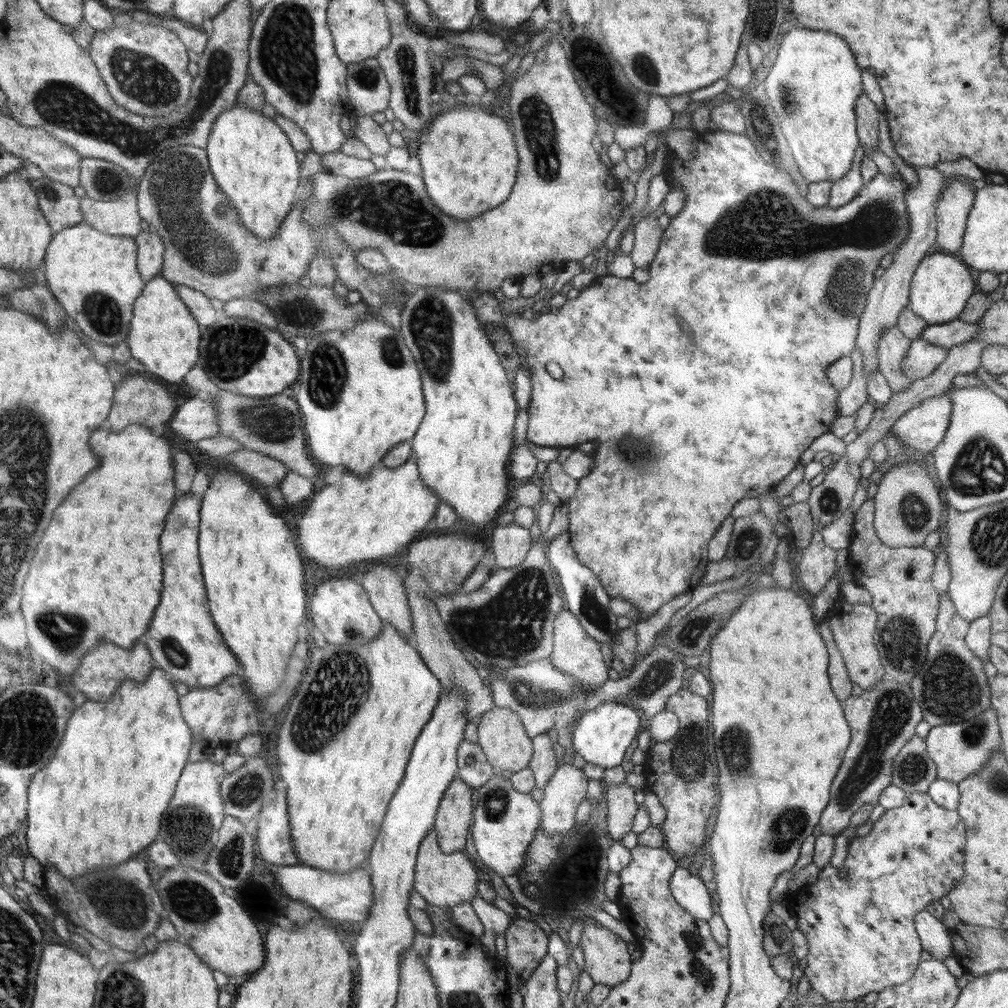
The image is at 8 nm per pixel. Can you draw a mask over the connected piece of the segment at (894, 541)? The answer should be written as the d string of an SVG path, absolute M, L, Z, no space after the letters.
M907 461L894 465L884 473L879 481L878 493L874 501L873 526L879 540L890 548L894 547L920 547L925 544L927 536L934 531L939 531L940 518L942 518L943 503L940 499L934 478L928 474L928 469L922 461Z

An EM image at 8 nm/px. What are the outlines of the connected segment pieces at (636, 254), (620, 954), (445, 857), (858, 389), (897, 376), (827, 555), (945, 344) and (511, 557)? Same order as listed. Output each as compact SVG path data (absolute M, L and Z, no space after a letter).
M650 213L634 225L635 241L630 258L636 268L646 269L656 256L663 235L657 218L658 213Z
M583 923L579 942L583 952L583 972L587 972L595 984L606 987L625 982L634 961L628 952L628 943L598 923Z
M432 829L420 843L415 862L413 888L426 899L428 904L437 907L453 907L469 903L477 894L478 874L472 859L466 852L456 851L446 854L437 843L436 831Z
M856 347L849 357L853 362L853 375L850 384L838 395L838 417L855 415L870 400L863 377L864 361L861 350Z
M893 326L884 330L877 344L878 370L896 393L914 382L901 369L901 360L906 356L911 341L897 326Z
M814 531L810 545L798 554L798 578L804 588L816 597L828 584L836 568L837 552L826 546L820 531Z
M956 318L947 323L928 325L919 338L923 338L936 346L949 349L973 339L978 331L977 323L965 323L963 320Z
M516 524L496 525L492 532L492 554L496 567L507 570L522 564L530 551L531 543L529 529Z

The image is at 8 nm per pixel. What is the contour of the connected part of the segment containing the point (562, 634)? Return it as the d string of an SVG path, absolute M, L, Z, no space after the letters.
M562 608L553 624L553 651L549 656L552 664L563 673L573 676L577 680L577 687L583 691L598 688L608 680L608 666L604 663L598 641L594 640L579 624L576 616Z

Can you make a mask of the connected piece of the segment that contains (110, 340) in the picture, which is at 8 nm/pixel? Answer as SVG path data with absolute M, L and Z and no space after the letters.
M87 222L63 228L60 232L53 233L41 272L46 287L51 290L55 300L86 336L108 346L115 346L127 338L134 301L142 294L145 286L137 269L137 244L133 237L111 235L92 228Z

